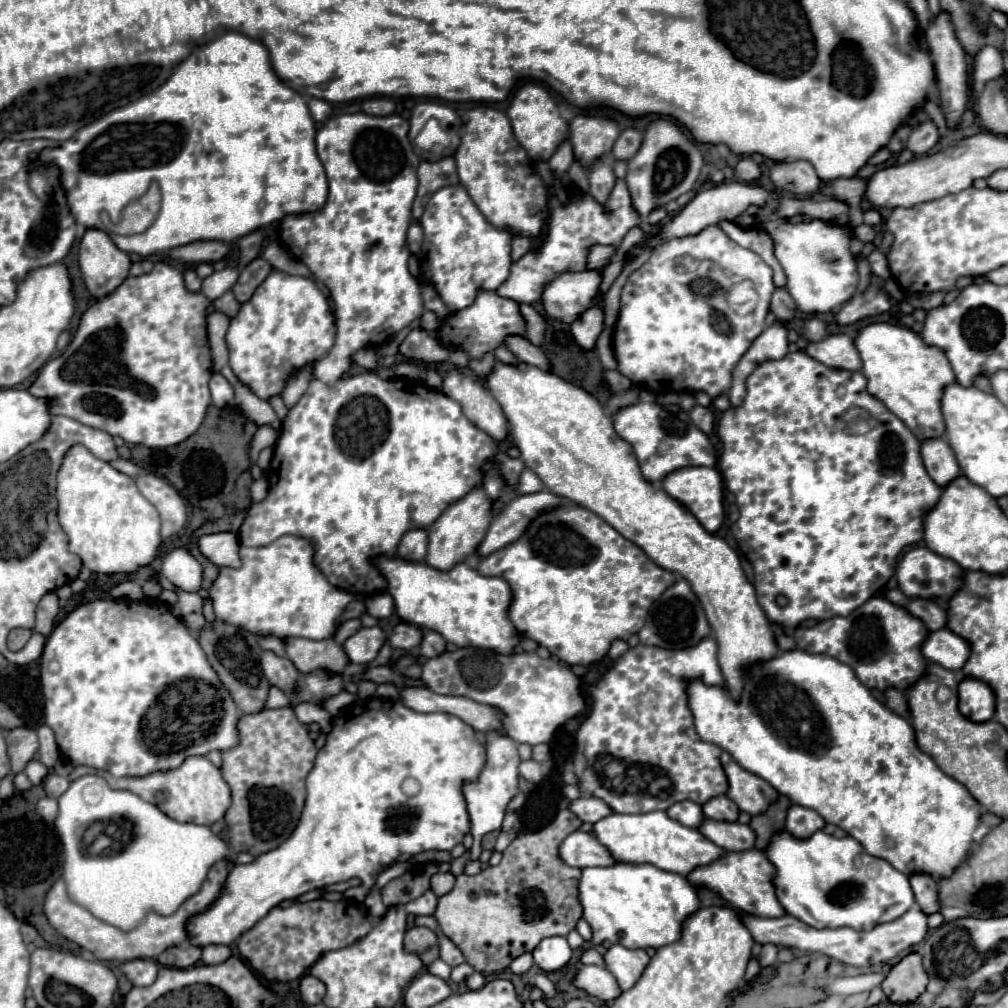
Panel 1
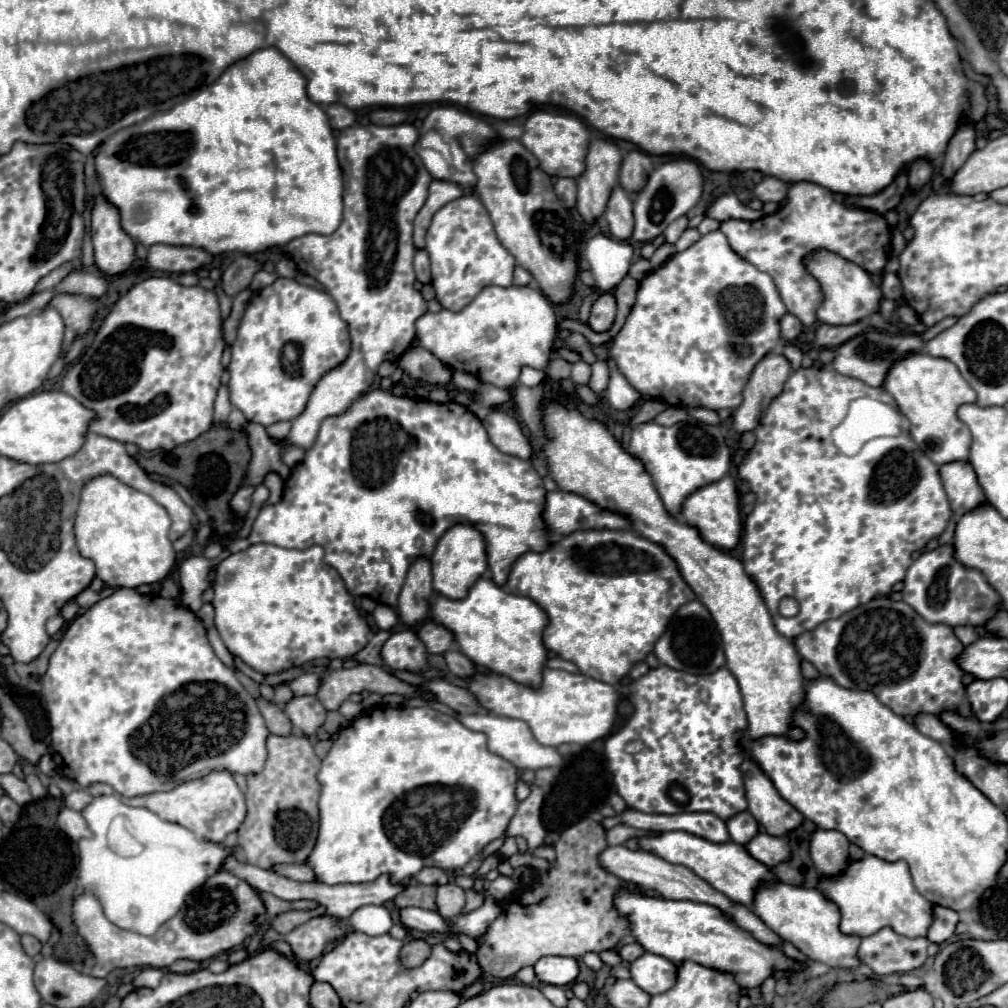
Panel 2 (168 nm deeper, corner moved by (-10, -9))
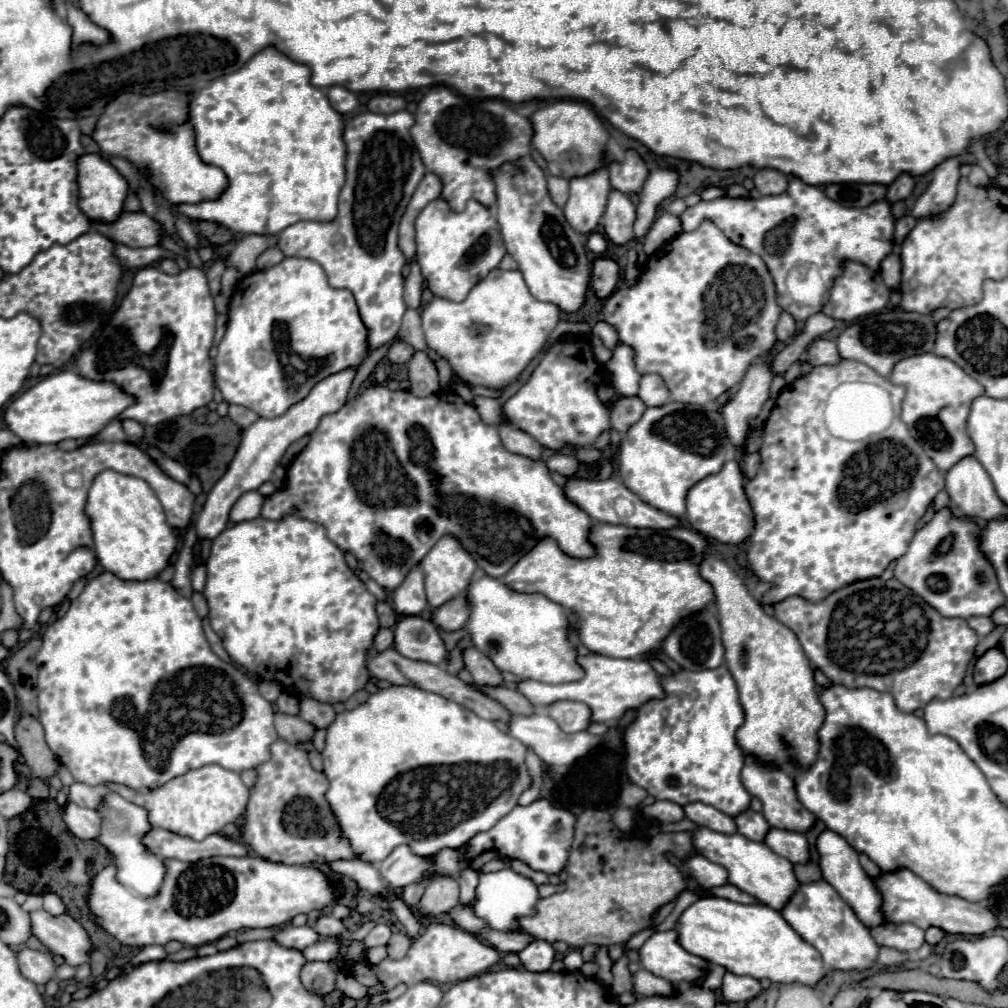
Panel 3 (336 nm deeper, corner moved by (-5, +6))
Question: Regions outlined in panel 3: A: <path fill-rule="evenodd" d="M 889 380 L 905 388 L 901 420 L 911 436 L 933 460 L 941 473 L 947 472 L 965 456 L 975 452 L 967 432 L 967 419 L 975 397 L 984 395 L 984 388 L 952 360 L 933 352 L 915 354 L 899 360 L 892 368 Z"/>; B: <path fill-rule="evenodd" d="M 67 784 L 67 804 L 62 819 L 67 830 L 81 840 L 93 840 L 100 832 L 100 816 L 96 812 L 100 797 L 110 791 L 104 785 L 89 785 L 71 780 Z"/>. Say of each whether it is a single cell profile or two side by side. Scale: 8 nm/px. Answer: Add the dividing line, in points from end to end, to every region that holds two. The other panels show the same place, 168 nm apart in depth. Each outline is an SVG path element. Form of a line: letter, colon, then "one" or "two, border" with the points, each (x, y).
A: one
B: two, border (68, 799), (84, 807), (95, 809)

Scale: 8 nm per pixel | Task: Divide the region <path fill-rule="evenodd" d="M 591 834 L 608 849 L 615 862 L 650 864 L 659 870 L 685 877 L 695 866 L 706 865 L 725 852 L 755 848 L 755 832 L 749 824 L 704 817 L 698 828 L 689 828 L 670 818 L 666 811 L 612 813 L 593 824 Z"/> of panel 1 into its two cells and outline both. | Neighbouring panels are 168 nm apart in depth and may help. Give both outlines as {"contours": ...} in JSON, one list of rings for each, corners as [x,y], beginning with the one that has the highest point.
{"contours":[[[[666,811],[612,813],[593,824],[591,834],[608,849],[615,862],[650,864],[659,870],[685,877],[695,866],[706,865],[725,853],[723,848],[715,846],[700,834],[697,828],[680,824],[670,818]]],[[[704,817],[698,832],[713,842],[715,846],[723,848],[725,852],[744,851],[755,848],[755,832],[749,824],[740,822],[724,822]]]]}

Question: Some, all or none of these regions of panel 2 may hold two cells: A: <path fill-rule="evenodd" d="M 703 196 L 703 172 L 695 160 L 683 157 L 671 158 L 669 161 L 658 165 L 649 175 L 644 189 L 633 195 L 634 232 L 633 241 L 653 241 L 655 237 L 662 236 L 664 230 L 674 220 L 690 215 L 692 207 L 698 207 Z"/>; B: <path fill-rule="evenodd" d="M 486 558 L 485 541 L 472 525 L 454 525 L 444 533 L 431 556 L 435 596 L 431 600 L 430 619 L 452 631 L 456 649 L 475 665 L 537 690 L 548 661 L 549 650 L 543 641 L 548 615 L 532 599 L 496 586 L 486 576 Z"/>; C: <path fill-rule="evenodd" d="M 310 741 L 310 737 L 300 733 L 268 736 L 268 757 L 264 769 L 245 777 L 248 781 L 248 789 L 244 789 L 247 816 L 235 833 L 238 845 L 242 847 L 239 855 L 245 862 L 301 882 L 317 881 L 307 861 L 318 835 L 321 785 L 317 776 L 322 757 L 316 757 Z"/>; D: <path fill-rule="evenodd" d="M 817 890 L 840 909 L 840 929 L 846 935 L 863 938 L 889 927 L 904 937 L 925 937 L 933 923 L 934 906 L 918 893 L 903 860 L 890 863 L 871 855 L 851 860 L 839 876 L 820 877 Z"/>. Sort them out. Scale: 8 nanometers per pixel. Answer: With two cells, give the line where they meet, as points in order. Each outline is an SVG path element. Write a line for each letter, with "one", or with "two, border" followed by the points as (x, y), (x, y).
A: one
B: two, border (486, 576), (478, 578), (462, 598), (454, 599), (435, 594)
C: two, border (306, 864), (277, 863), (273, 869)
D: one

